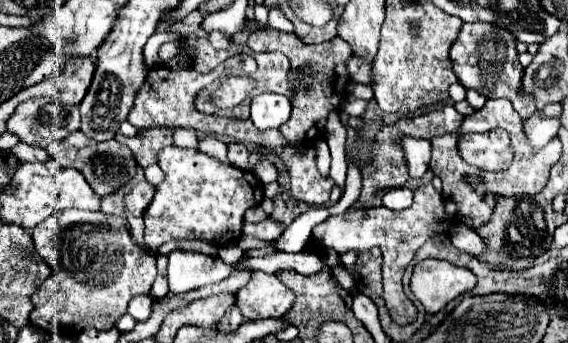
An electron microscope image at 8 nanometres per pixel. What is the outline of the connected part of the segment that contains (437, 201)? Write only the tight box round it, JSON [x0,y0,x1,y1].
[312,184,448,324]

